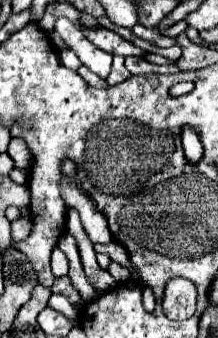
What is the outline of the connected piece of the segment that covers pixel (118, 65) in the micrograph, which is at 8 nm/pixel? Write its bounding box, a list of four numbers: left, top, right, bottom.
[106,56,130,84]

